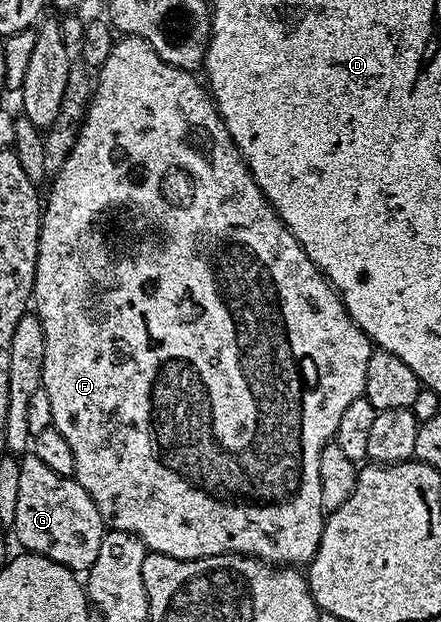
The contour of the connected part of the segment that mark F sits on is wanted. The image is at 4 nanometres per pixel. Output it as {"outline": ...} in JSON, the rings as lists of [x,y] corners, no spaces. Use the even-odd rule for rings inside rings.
{"outline":[[[123,36],[116,39],[113,50],[109,50],[109,58],[97,69],[97,79],[93,84],[91,102],[88,106],[87,117],[83,121],[80,133],[77,134],[76,144],[72,152],[65,158],[59,172],[54,173],[51,193],[46,193],[45,207],[41,212],[39,222],[39,253],[35,263],[35,290],[33,293],[33,308],[37,313],[43,333],[45,334],[45,366],[43,367],[43,386],[45,394],[49,394],[49,402],[53,409],[53,427],[69,442],[69,450],[73,450],[75,459],[74,479],[93,498],[97,510],[101,514],[104,525],[116,532],[128,532],[153,552],[160,552],[169,558],[192,560],[217,554],[236,552],[242,556],[256,556],[272,566],[307,566],[317,554],[317,546],[321,542],[325,513],[321,502],[321,450],[326,444],[332,443],[337,430],[337,422],[341,422],[341,413],[365,390],[365,370],[369,366],[369,358],[373,351],[371,339],[353,322],[343,304],[343,298],[335,291],[319,267],[311,261],[309,254],[293,238],[293,234],[285,226],[285,222],[275,212],[275,208],[267,200],[267,195],[257,186],[253,174],[247,169],[247,163],[239,152],[239,147],[233,142],[225,122],[219,117],[215,101],[208,89],[195,81],[196,77],[190,72],[182,72],[177,66],[169,66],[155,51],[136,36]]]}

